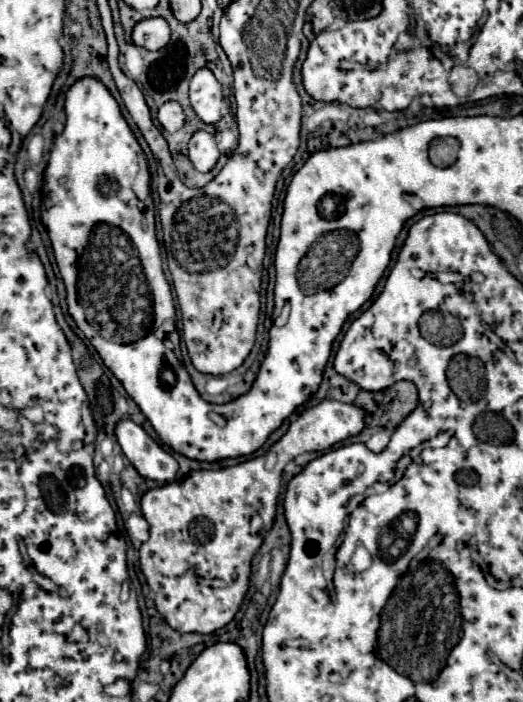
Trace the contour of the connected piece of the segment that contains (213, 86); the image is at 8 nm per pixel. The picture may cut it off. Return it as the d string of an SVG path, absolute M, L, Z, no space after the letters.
M208 67L196 71L190 81L190 105L204 123L216 123L222 117L222 85Z

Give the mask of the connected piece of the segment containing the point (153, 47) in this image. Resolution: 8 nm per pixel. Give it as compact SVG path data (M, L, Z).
M162 17L142 19L134 25L132 41L148 51L158 51L170 41L170 27Z

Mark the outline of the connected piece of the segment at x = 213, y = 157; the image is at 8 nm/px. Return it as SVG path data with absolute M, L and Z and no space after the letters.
M196 131L188 143L188 151L190 151L188 155L190 155L194 169L202 173L210 171L220 157L216 141L208 131Z

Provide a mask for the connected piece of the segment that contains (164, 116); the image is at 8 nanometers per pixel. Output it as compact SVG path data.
M176 101L164 103L164 105L158 109L158 121L160 121L160 125L162 125L168 133L178 131L178 129L184 125L182 107L180 107Z

